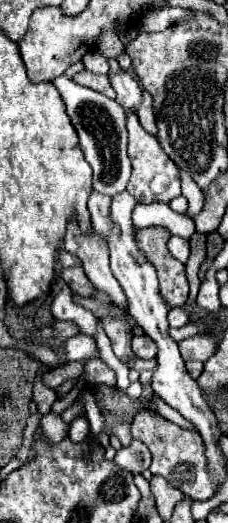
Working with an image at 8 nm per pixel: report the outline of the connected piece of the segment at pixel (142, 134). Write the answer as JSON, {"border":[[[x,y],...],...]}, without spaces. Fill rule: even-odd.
{"border":[[[136,114],[128,116],[128,158],[132,162],[132,176],[128,182],[128,192],[138,198],[142,204],[150,202],[170,202],[180,194],[180,178],[178,178],[178,166],[162,152],[156,136],[150,136],[142,124],[138,122]]]}

